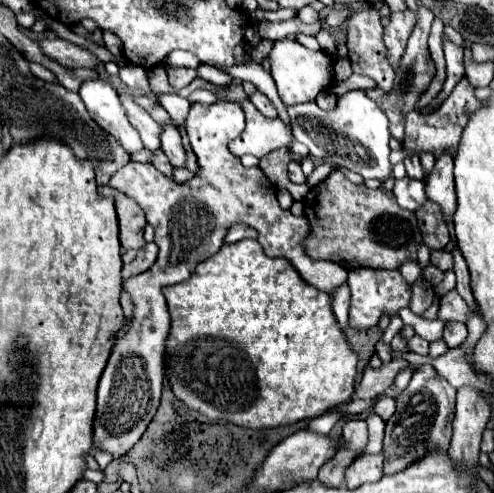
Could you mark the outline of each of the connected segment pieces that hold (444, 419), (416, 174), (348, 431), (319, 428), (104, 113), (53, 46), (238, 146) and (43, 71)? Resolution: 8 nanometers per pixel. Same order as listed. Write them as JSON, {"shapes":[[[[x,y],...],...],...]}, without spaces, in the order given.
{"shapes":[[[[430,364],[418,366],[410,384],[396,396],[396,412],[386,422],[386,436],[384,436],[384,474],[396,474],[408,468],[412,460],[420,460],[428,448],[448,448],[450,436],[452,436],[452,420],[454,420],[454,400],[456,400],[456,388],[452,388]]],[[[416,154],[406,156],[406,158],[404,158],[404,166],[406,166],[406,174],[408,174],[410,178],[416,178],[416,180],[422,180],[422,178],[424,178],[424,174],[422,174],[422,164],[420,164],[420,160],[418,160]]],[[[352,418],[344,424],[344,440],[346,440],[346,446],[352,450],[352,452],[360,452],[366,442],[368,442],[368,428],[366,428],[366,422],[360,420],[360,418]]],[[[328,412],[328,414],[322,414],[322,416],[314,418],[314,420],[310,420],[310,424],[308,424],[306,428],[312,428],[312,432],[324,432],[324,434],[328,434],[330,428],[332,428],[340,418],[342,418],[340,414]]],[[[100,76],[96,80],[84,80],[78,94],[84,100],[86,110],[92,116],[92,120],[104,132],[112,134],[128,154],[134,154],[144,148],[138,132],[130,126],[128,116],[110,82],[106,82]]],[[[44,38],[40,42],[40,50],[44,56],[56,60],[66,68],[94,68],[96,58],[88,50],[62,40],[62,38]]],[[[242,100],[242,110],[246,114],[246,128],[242,136],[230,142],[230,152],[234,152],[234,156],[252,154],[256,158],[262,158],[272,150],[290,146],[292,130],[280,118],[262,116],[256,112],[250,100]]],[[[29,62],[30,70],[34,76],[46,82],[53,82],[56,80],[55,75],[38,63]]]]}

